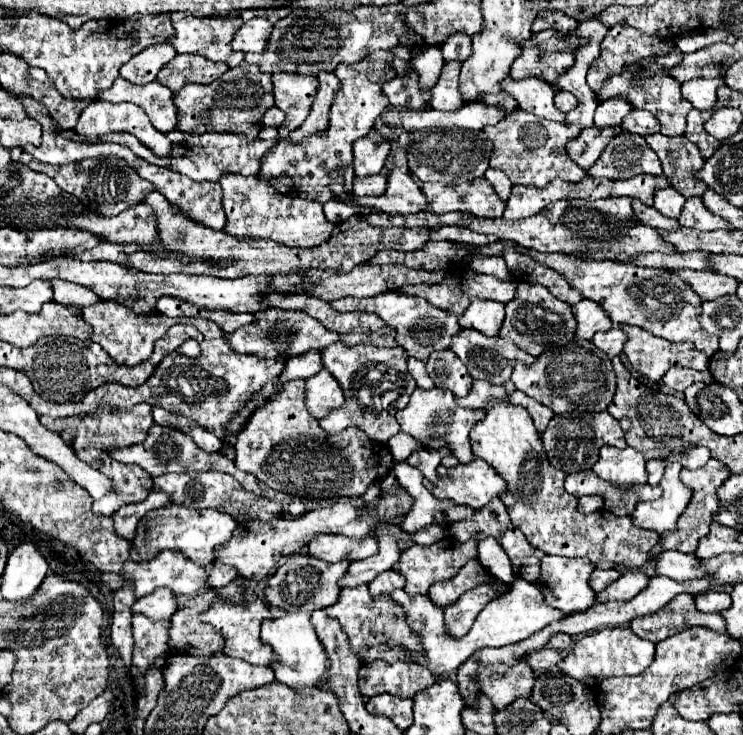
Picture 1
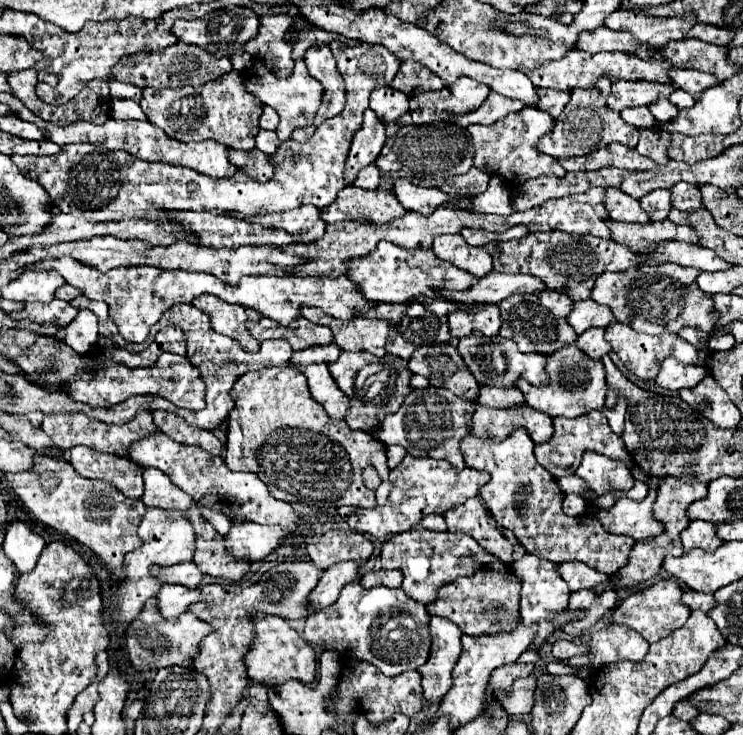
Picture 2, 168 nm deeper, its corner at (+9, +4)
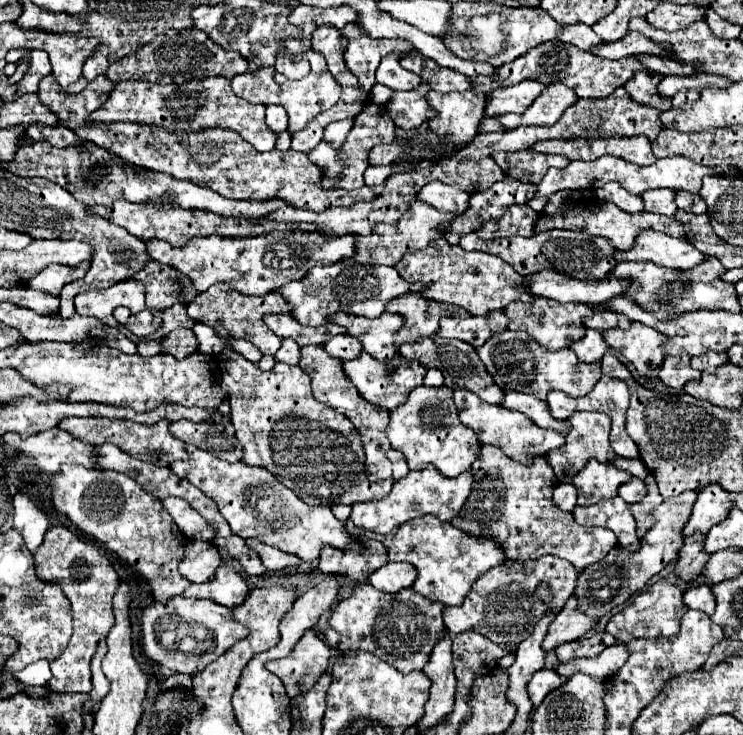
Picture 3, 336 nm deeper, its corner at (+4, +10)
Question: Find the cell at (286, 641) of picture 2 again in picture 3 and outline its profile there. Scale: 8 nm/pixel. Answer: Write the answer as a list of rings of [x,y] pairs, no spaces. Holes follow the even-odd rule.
[[[307,630],[289,656],[269,660],[265,662],[265,668],[279,676],[279,680],[285,684],[287,696],[295,698],[295,682],[301,680],[299,688],[305,693],[326,672],[331,655],[326,645],[313,630]]]

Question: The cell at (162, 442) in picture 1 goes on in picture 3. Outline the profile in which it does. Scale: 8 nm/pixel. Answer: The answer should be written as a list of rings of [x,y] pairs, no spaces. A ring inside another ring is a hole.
[[[187,446],[187,454],[189,460],[175,460],[169,464],[169,468],[179,478],[189,480],[211,500],[215,500],[221,516],[229,522],[237,536],[257,538],[263,544],[295,554],[305,562],[319,558],[319,552],[325,544],[349,548],[349,534],[345,532],[343,522],[333,516],[329,506],[305,504],[289,488],[281,486],[265,468],[247,466],[243,462],[229,464],[197,446]]]

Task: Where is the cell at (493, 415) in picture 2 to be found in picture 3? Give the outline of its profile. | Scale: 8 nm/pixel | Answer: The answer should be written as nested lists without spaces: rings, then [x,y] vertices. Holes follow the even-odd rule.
[[[457,390],[455,392],[455,406],[459,410],[459,418],[465,426],[473,428],[479,442],[483,444],[493,444],[497,448],[501,448],[509,458],[513,460],[521,460],[521,462],[529,462],[533,460],[533,456],[545,456],[549,450],[561,448],[565,444],[565,436],[555,432],[555,430],[545,430],[539,428],[535,422],[531,422],[525,414],[521,412],[513,412],[507,410],[503,406],[497,404],[487,404],[481,402],[473,392],[467,390]]]

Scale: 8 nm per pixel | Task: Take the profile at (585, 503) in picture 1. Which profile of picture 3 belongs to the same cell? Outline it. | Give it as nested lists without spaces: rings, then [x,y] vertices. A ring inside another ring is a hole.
[[[559,484],[555,494],[553,494],[553,502],[561,508],[561,510],[573,510],[577,506],[577,490],[573,484]]]

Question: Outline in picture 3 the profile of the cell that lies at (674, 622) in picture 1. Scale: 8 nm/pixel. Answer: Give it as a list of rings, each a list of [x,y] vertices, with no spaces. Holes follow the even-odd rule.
[[[657,580],[639,592],[629,604],[625,604],[619,612],[611,616],[607,622],[607,632],[617,638],[617,642],[631,642],[635,638],[657,638],[657,636],[673,636],[679,632],[679,624],[683,614],[689,608],[683,602],[683,590],[677,584],[667,580]]]

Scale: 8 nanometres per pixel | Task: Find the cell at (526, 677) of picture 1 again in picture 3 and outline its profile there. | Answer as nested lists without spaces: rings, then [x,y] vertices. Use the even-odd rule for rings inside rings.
[[[543,668],[543,670],[535,672],[533,678],[531,678],[529,684],[527,684],[527,692],[529,692],[529,698],[531,698],[533,706],[537,708],[537,706],[543,702],[543,698],[545,698],[551,690],[555,690],[561,682],[563,682],[563,678],[561,678],[555,670],[545,670],[545,668]]]

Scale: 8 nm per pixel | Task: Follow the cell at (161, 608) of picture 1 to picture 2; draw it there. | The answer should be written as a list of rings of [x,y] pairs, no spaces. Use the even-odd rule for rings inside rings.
[[[164,584],[156,598],[160,602],[160,614],[164,618],[176,618],[188,612],[192,604],[202,600],[202,590],[200,588],[192,590],[178,584]]]

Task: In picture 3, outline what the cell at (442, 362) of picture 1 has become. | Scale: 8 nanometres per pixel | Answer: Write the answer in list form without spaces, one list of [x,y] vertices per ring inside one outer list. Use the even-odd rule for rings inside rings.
[[[433,336],[433,338],[421,338],[417,342],[405,342],[399,348],[399,354],[403,358],[411,358],[421,362],[425,368],[437,368],[443,372],[445,378],[445,386],[451,390],[469,390],[473,394],[477,394],[483,402],[489,404],[501,404],[503,398],[503,390],[493,382],[493,378],[489,378],[485,364],[479,360],[475,348],[463,340],[455,340],[455,338],[441,338],[441,336]]]

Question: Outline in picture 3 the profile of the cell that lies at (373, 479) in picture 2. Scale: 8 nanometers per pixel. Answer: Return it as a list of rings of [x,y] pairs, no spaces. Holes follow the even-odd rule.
[[[305,346],[301,348],[301,360],[299,360],[299,368],[305,370],[311,376],[311,386],[313,386],[313,396],[319,398],[319,402],[331,406],[333,410],[345,414],[353,426],[357,428],[357,432],[361,434],[363,446],[365,446],[365,454],[367,454],[367,462],[365,462],[365,472],[369,482],[379,482],[379,480],[387,480],[391,478],[391,462],[385,456],[387,450],[391,448],[389,438],[387,438],[387,424],[389,424],[389,412],[387,410],[379,410],[377,406],[369,404],[359,392],[357,388],[351,384],[351,380],[343,374],[341,368],[341,360],[339,358],[331,358],[323,346]]]

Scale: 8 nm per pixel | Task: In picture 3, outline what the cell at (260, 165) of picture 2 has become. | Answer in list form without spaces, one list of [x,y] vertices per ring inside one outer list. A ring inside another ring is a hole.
[[[49,74],[39,82],[37,96],[41,98],[43,106],[49,108],[59,122],[65,128],[71,128],[77,132],[83,140],[91,140],[97,146],[103,146],[115,154],[119,154],[123,160],[165,172],[173,178],[189,178],[193,182],[205,182],[219,194],[227,198],[285,198],[287,202],[293,202],[295,208],[303,210],[313,210],[313,212],[325,212],[327,208],[335,206],[351,206],[353,202],[371,202],[379,194],[369,188],[357,188],[357,190],[321,190],[319,186],[313,186],[315,180],[315,164],[307,158],[303,152],[295,150],[269,150],[269,152],[257,152],[249,142],[245,142],[237,132],[227,130],[227,128],[209,128],[209,130],[199,130],[193,134],[183,134],[175,136],[169,134],[169,130],[157,130],[157,126],[145,126],[145,124],[125,124],[125,122],[113,122],[113,124],[103,124],[103,122],[91,122],[89,116],[91,112],[99,110],[105,106],[105,100],[109,98],[109,92],[113,90],[113,82],[105,76],[99,74],[95,80],[87,84],[87,88],[79,94],[61,94],[61,86],[57,86],[55,78]]]

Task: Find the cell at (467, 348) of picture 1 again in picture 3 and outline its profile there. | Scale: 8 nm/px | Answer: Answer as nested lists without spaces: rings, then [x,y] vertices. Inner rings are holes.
[[[505,330],[501,334],[491,334],[491,338],[477,348],[477,354],[489,370],[491,378],[497,382],[497,386],[501,386],[503,390],[521,390],[537,394],[537,398],[541,400],[545,400],[545,394],[549,390],[561,390],[575,398],[585,396],[601,378],[601,362],[583,364],[569,348],[549,352],[543,346],[537,346],[537,342],[533,342],[533,338],[529,338],[525,332]]]

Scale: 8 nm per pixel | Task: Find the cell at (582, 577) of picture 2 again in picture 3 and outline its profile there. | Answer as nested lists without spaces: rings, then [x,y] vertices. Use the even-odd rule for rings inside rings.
[[[541,556],[539,560],[527,560],[527,562],[505,562],[501,566],[495,566],[493,570],[485,572],[469,594],[465,596],[461,606],[445,606],[443,608],[443,620],[449,632],[465,632],[475,630],[485,634],[493,642],[523,642],[525,634],[533,632],[533,626],[537,624],[537,618],[545,614],[545,606],[537,602],[537,596],[533,596],[533,588],[541,582],[549,582],[553,586],[553,610],[561,610],[567,602],[567,598],[575,592],[577,578],[581,570],[573,568],[571,562],[561,560],[557,556]]]

